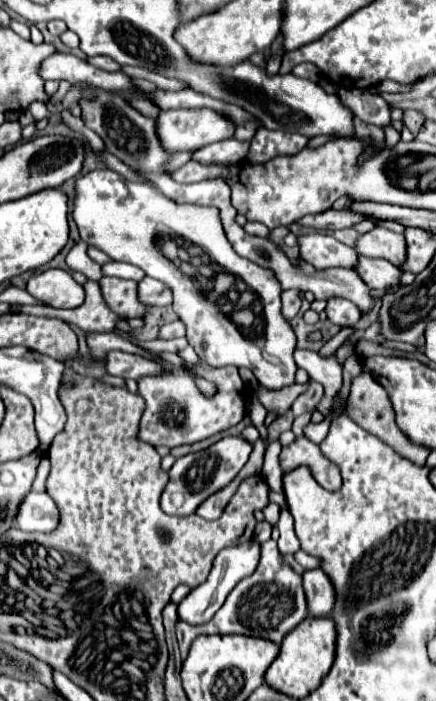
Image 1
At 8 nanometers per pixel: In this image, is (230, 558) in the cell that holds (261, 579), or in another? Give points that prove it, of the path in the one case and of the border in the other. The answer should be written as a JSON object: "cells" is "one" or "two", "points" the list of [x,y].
{"cells":"two","points":[[215,614],[225,602],[227,595],[233,590],[233,587],[241,579],[245,579],[245,577],[255,572],[260,559],[260,544]]}

